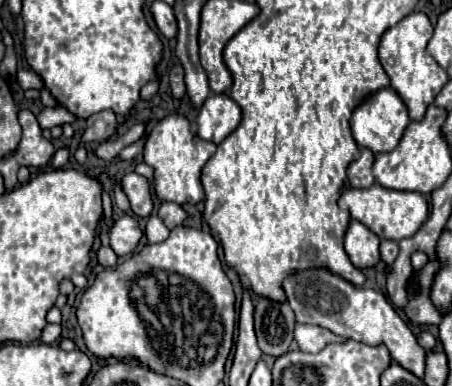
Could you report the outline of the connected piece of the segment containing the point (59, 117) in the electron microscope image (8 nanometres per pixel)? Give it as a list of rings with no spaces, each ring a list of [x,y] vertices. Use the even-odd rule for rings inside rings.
[[[45,108],[45,130],[51,130],[61,124],[73,124],[77,118],[67,112],[67,108]]]

